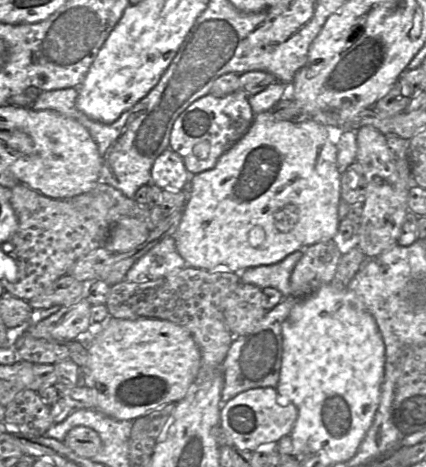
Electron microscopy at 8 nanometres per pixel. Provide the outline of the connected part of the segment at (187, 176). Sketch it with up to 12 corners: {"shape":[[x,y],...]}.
{"shape":[[170,148],[151,168],[162,190],[184,190],[193,176]]}

